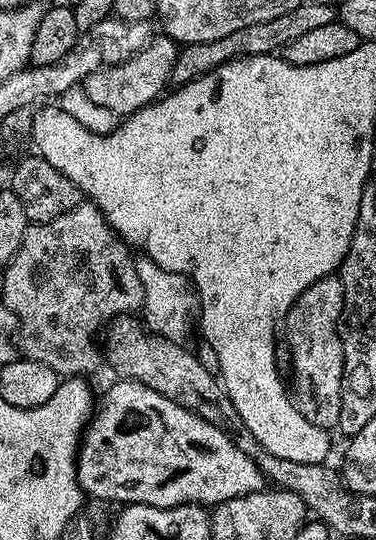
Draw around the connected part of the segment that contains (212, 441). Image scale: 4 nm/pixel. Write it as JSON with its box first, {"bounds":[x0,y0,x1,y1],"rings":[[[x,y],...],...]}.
{"bounds":[76,379,266,508],"rings":[[[117,379],[116,384],[112,384],[104,392],[104,397],[99,397],[94,411],[89,419],[88,427],[84,429],[84,434],[80,442],[80,451],[76,454],[76,477],[80,483],[80,488],[84,491],[85,497],[96,500],[113,500],[116,506],[127,506],[130,504],[145,504],[146,506],[158,506],[159,508],[176,508],[179,504],[199,504],[201,506],[215,506],[226,502],[230,498],[245,496],[251,492],[265,491],[266,481],[259,466],[252,461],[233,442],[228,433],[222,429],[206,422],[201,416],[195,416],[190,410],[178,406],[178,402],[170,402],[158,390],[150,390],[150,386],[142,386],[142,382],[133,380]]]}

